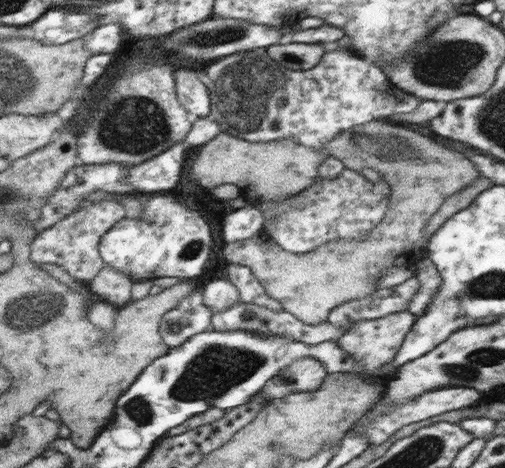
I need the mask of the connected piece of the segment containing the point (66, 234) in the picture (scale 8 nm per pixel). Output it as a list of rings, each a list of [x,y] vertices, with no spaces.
[[[104,200],[88,204],[37,235],[33,243],[34,262],[55,263],[62,266],[76,280],[90,283],[99,277],[107,266],[103,258],[102,243],[107,233],[122,220],[126,219],[126,206],[118,200]]]

